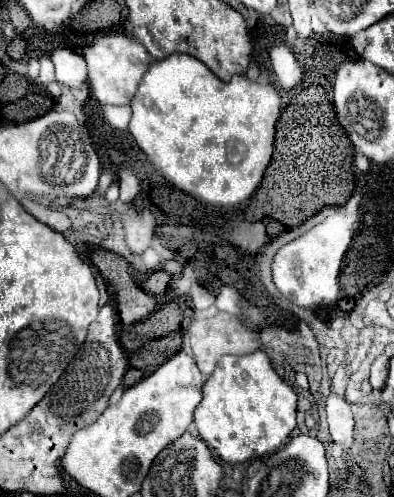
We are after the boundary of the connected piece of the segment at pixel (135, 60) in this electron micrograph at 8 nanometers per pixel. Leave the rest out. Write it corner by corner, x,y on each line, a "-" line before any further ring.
112,34
96,40
84,48
84,60
88,64
88,86
92,96
100,104
130,104
148,64
152,62
146,48
130,36

